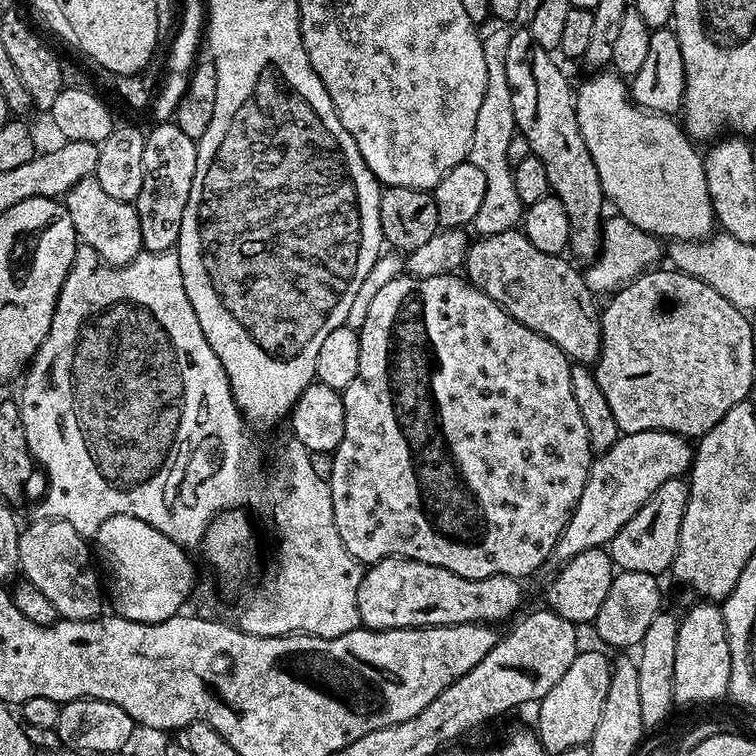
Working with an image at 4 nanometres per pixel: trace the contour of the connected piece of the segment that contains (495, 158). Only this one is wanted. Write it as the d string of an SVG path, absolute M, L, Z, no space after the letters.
M496 26L489 36L483 37L484 57L486 58L486 94L482 94L482 106L478 109L478 119L474 122L474 134L470 138L467 163L478 166L486 174L486 195L482 198L482 207L474 221L475 235L483 238L490 234L502 234L516 228L522 220L522 205L518 193L514 191L512 164L506 158L510 138L514 138L516 119L514 105L510 103L510 82L506 82L506 54L510 46L512 32L507 27Z

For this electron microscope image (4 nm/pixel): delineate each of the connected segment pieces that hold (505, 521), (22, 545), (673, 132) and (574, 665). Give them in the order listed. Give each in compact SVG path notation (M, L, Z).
M402 274L398 278L394 278L394 282L389 282L374 297L374 302L370 302L370 310L366 310L366 322L362 322L362 326L358 331L360 334L360 349L358 350L358 370L360 374L354 378L354 382L350 382L350 386L346 386L342 390L344 409L346 410L346 430L342 430L342 442L338 442L336 451L331 453L333 472L327 480L332 491L334 526L338 526L338 534L342 537L346 550L350 550L350 554L354 554L354 558L365 566L371 566L378 563L379 560L385 560L391 556L400 556L403 560L417 560L418 562L426 562L430 566L445 568L462 578L470 578L471 580L481 580L491 576L525 578L524 576L530 575L531 572L538 571L544 563L549 563L554 546L558 542L566 522L572 517L574 506L578 506L578 498L582 498L582 486L586 486L588 471L594 459L590 438L586 438L586 425L583 424L582 414L578 410L577 404L574 403L574 390L570 382L572 364L568 355L562 350L558 350L558 346L554 346L554 342L550 342L542 334L534 334L534 330L522 326L522 322L518 322L510 314L506 314L506 310L502 310L502 306L498 306L498 302L494 302L494 298L490 298L482 290L478 290L468 283L467 279L456 274L447 276L410 276Z
M36 518L29 528L27 525L21 531L18 554L23 579L38 586L38 590L42 590L42 594L54 602L57 617L65 620L95 620L105 611L106 592L94 563L93 549L86 537L70 526L70 522Z
M600 70L585 82L581 88L575 89L576 97L576 121L578 122L578 130L582 134L582 142L586 142L586 150L590 150L590 158L594 158L594 166L598 169L598 182L602 182L602 190L604 191L604 199L609 205L612 204L619 215L625 216L630 222L634 222L634 226L638 226L642 231L648 232L651 236L657 238L671 238L672 240L703 240L706 236L713 235L714 229L717 227L716 215L712 209L710 202L710 190L706 190L706 170L704 169L704 157L698 151L697 145L691 136L684 131L679 123L676 124L671 115L663 112L652 112L649 108L642 108L632 98L629 85L615 71Z
M577 651L566 674L558 678L554 690L542 697L535 709L534 731L540 737L545 753L559 754L562 750L570 750L579 744L587 745L591 741L594 730L598 730L598 718L602 714L602 705L606 703L606 690L610 690L611 677L609 657L600 652Z

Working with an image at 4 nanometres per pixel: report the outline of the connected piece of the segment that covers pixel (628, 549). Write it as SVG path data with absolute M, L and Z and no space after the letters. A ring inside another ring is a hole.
M687 479L662 482L662 486L650 494L646 506L642 506L642 510L638 510L638 514L634 514L634 518L630 518L606 546L613 565L622 572L638 570L657 577L667 573L678 554L678 534L682 534L682 514L686 514L687 501Z

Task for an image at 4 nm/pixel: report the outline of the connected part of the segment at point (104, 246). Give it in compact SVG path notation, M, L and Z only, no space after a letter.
M88 176L73 186L62 203L68 208L77 237L90 245L103 263L113 266L128 264L142 251L142 226L138 222L135 203L118 202L118 198L106 194L106 190L98 186L95 176Z

